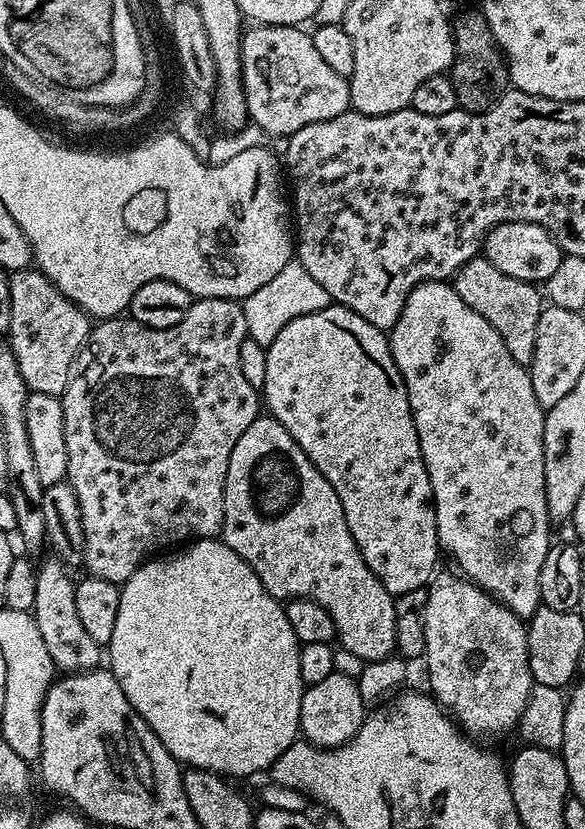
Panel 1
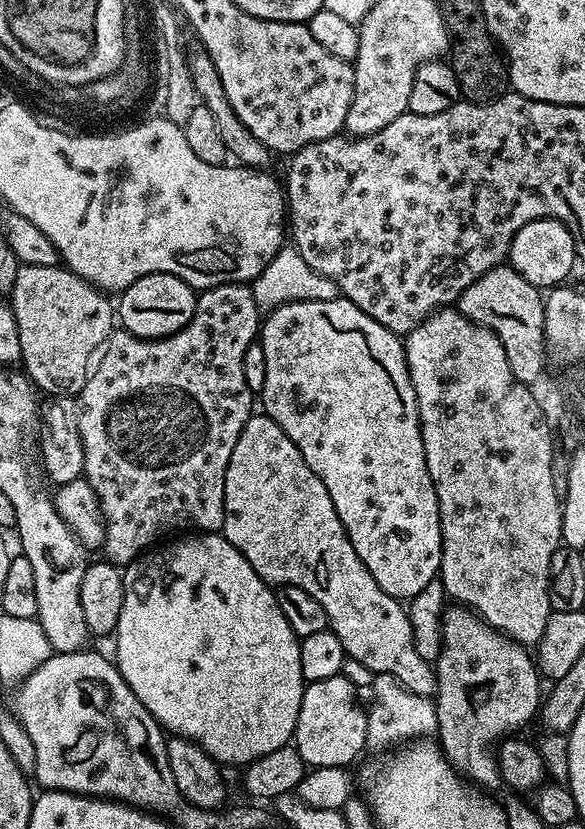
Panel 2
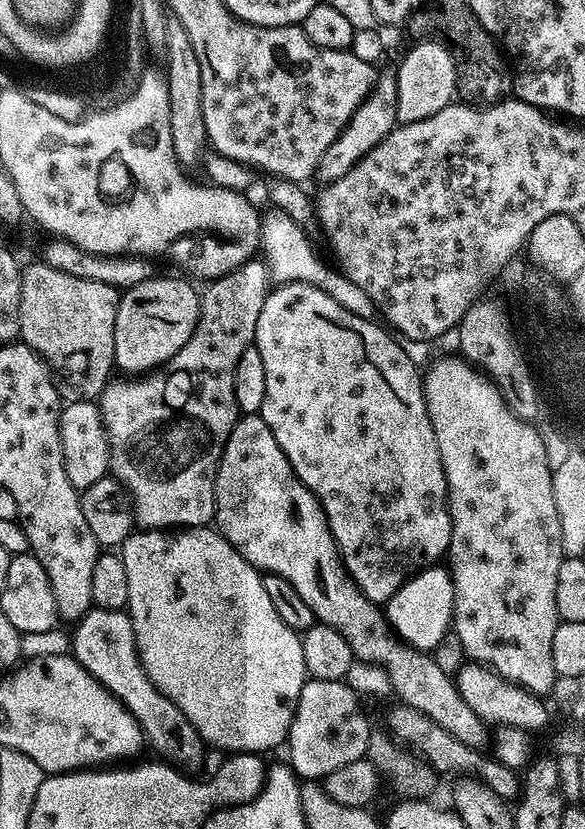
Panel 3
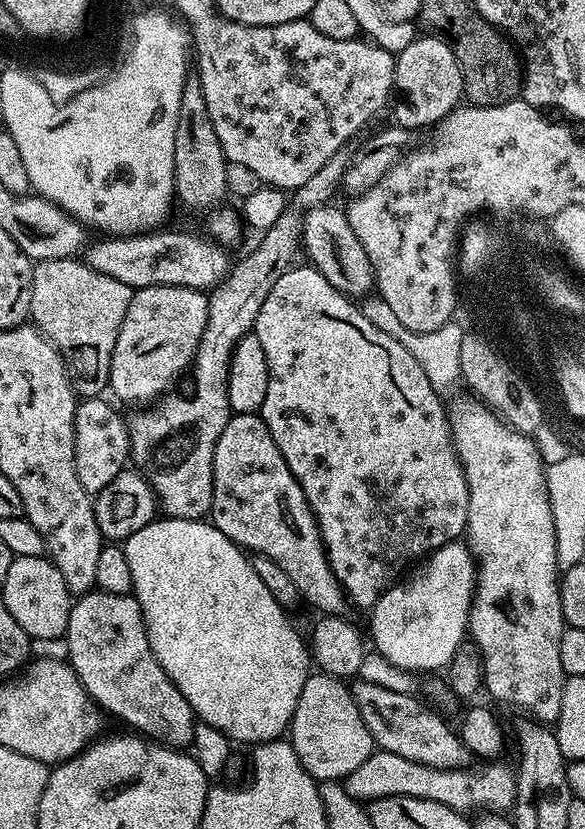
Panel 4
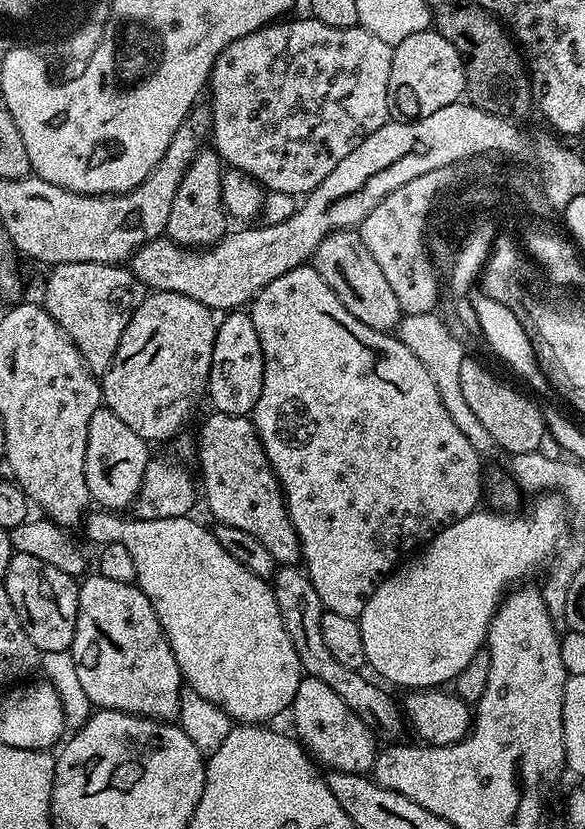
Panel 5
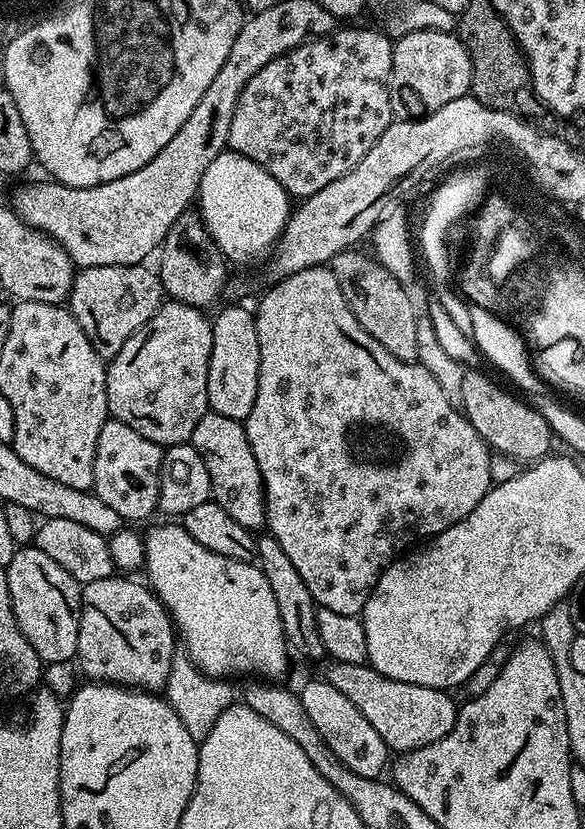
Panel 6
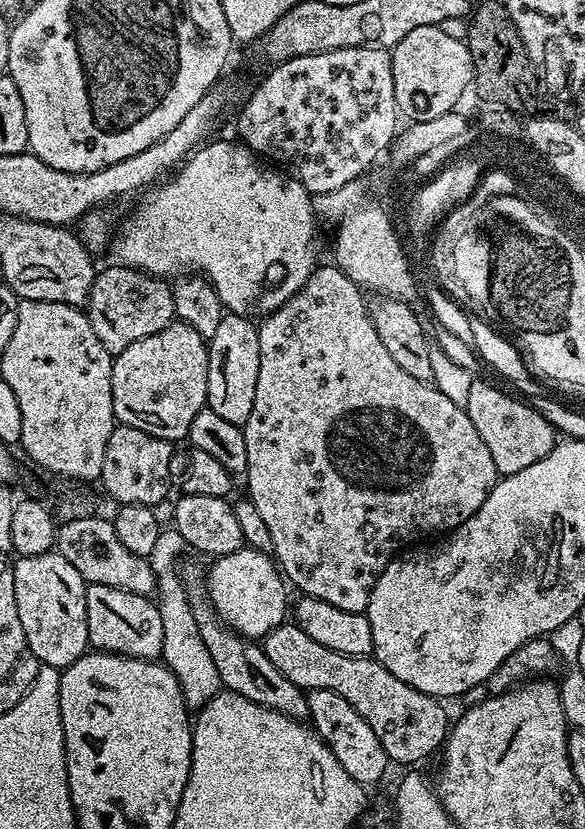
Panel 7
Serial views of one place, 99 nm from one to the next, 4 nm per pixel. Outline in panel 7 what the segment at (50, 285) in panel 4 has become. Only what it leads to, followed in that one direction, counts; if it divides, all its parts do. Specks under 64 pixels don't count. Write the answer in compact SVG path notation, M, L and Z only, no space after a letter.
M115 267L108 268L105 272L104 269L97 271L86 305L86 315L90 326L94 326L94 334L98 334L98 342L102 342L102 346L106 346L106 350L113 354L126 350L126 346L130 346L130 342L138 342L138 338L158 334L158 330L166 330L166 326L176 320L174 298L167 279L152 276L139 268Z

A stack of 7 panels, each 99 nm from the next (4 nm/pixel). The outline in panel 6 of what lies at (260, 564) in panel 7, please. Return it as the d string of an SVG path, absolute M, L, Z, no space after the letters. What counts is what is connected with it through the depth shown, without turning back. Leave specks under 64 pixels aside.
M164 523L168 524L160 524L143 533L145 560L142 568L144 572L148 571L147 583L172 617L183 651L208 676L233 678L248 675L248 678L279 681L279 676L288 668L290 649L284 639L278 601L270 590L270 582L266 582L266 574L262 574L255 563L222 558L222 554L206 550L206 546L194 542L194 538L186 534L183 523Z

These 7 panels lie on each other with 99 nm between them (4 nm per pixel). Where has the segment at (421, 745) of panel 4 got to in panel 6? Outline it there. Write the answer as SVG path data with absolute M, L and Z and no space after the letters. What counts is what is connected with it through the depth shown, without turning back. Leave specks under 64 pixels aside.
M271 534L256 536L255 563L266 574L266 582L270 582L270 590L278 601L278 615L282 617L282 630L284 639L288 641L288 647L293 653L305 656L308 660L325 659L322 638L318 638L318 618L316 617L317 604L307 588L306 582L302 582L302 574L298 574L294 562L278 546L278 542Z

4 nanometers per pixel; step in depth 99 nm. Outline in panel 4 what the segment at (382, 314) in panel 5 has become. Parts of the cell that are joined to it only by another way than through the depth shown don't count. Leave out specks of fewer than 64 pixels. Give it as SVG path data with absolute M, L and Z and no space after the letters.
M327 204L315 207L303 219L303 234L301 245L309 258L307 260L314 268L319 270L324 278L338 291L349 298L364 298L373 291L374 281L372 267L362 244L350 230L347 213L343 209L332 208Z

